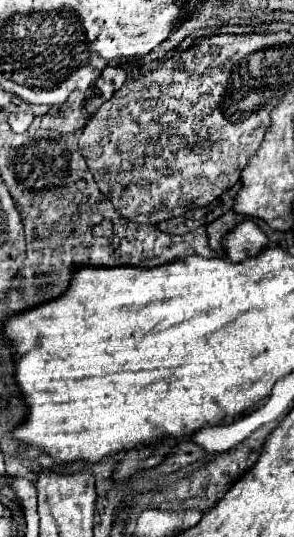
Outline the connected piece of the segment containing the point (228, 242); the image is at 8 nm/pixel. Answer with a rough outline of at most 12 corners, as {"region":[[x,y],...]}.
{"region":[[242,221],[224,235],[232,263],[254,257],[266,235],[254,221]]}

